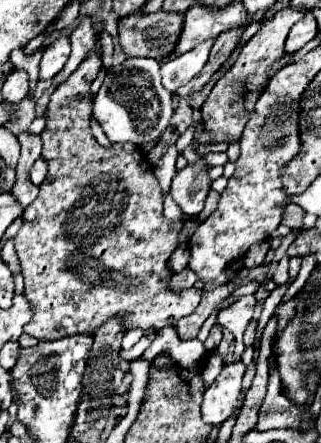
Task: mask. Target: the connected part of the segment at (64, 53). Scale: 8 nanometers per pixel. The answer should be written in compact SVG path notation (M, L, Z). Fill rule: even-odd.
M58 37L52 45L48 45L42 53L40 63L40 81L52 79L70 57L70 37Z

